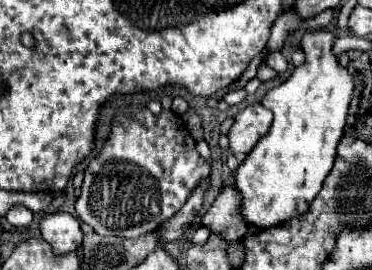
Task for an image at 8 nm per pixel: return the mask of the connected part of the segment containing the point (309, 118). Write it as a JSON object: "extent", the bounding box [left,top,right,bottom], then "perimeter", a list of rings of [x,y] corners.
{"extent":[235,29,353,229],"perimeter":[[[329,29],[305,33],[301,39],[301,51],[305,55],[305,63],[295,67],[287,81],[283,81],[279,87],[271,89],[261,99],[261,105],[273,113],[273,123],[271,123],[267,135],[259,139],[259,143],[253,147],[253,151],[239,165],[237,175],[235,175],[235,187],[243,195],[241,211],[243,211],[247,223],[267,229],[267,227],[285,223],[285,221],[305,213],[307,205],[319,193],[327,173],[333,167],[335,149],[343,137],[347,107],[349,107],[349,101],[353,95],[353,77],[345,67],[341,67],[339,57],[333,55],[335,39],[337,37]]]}

